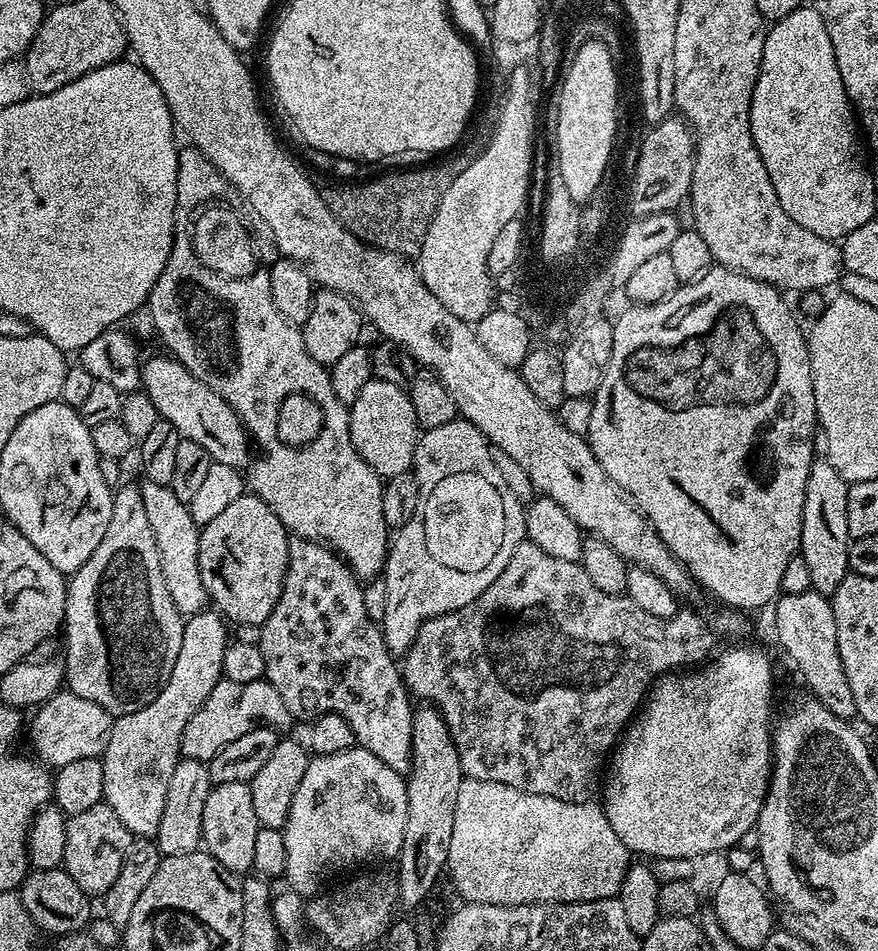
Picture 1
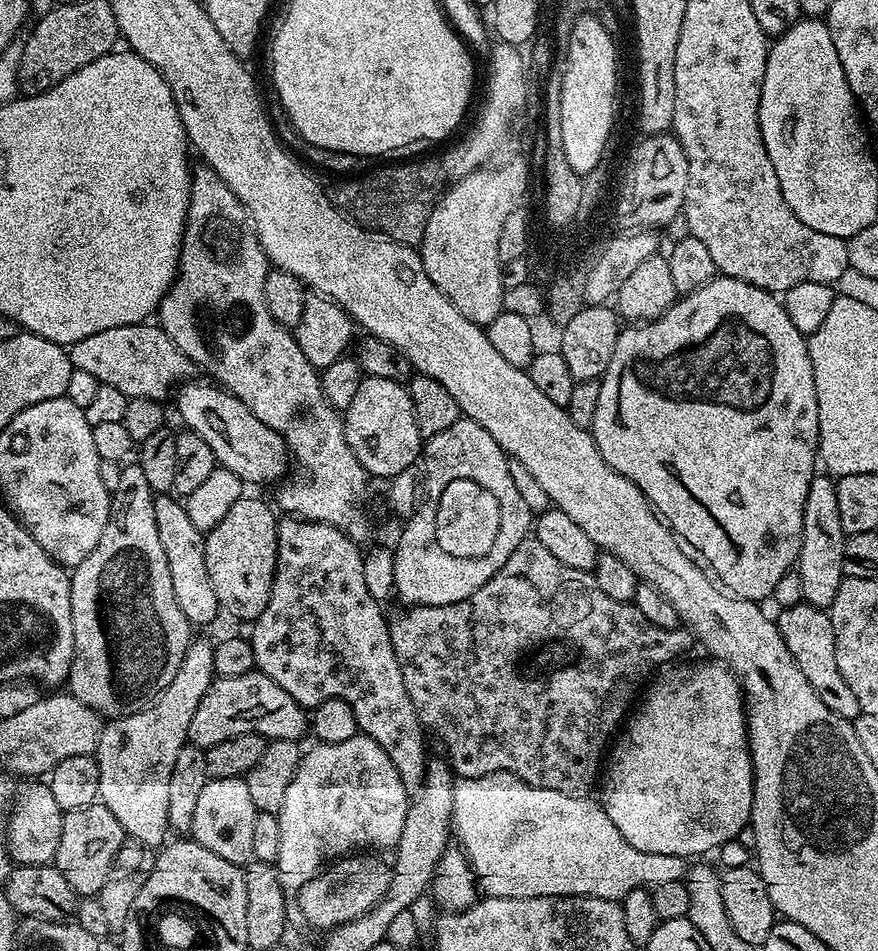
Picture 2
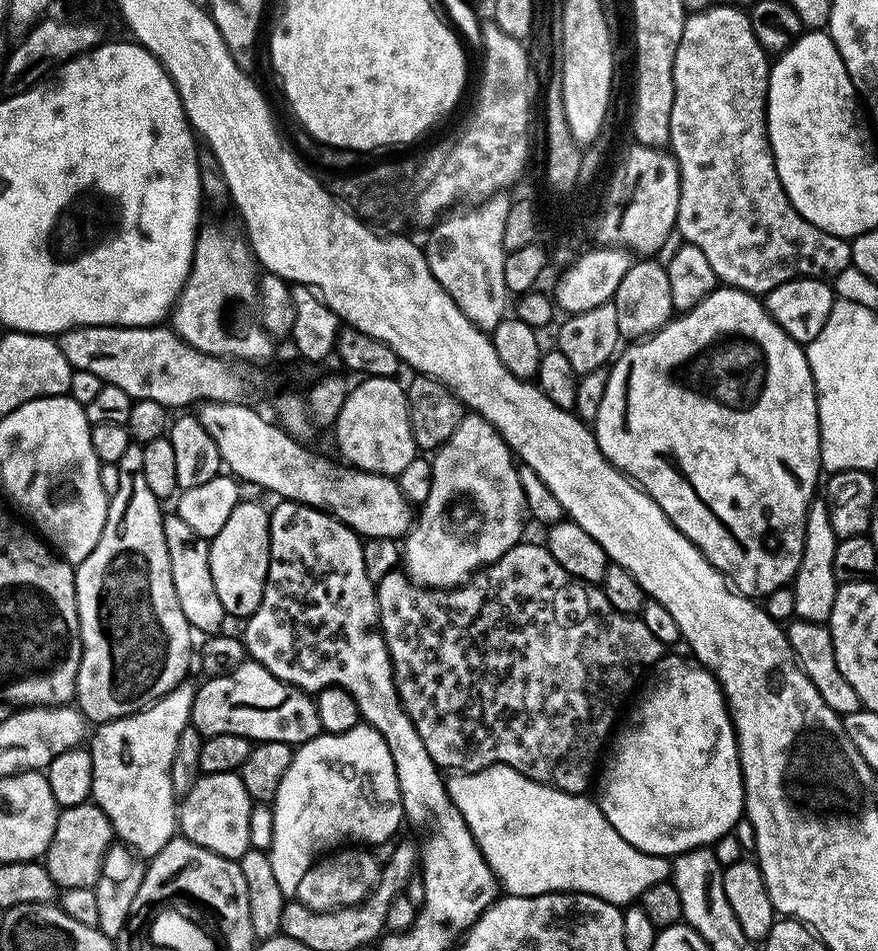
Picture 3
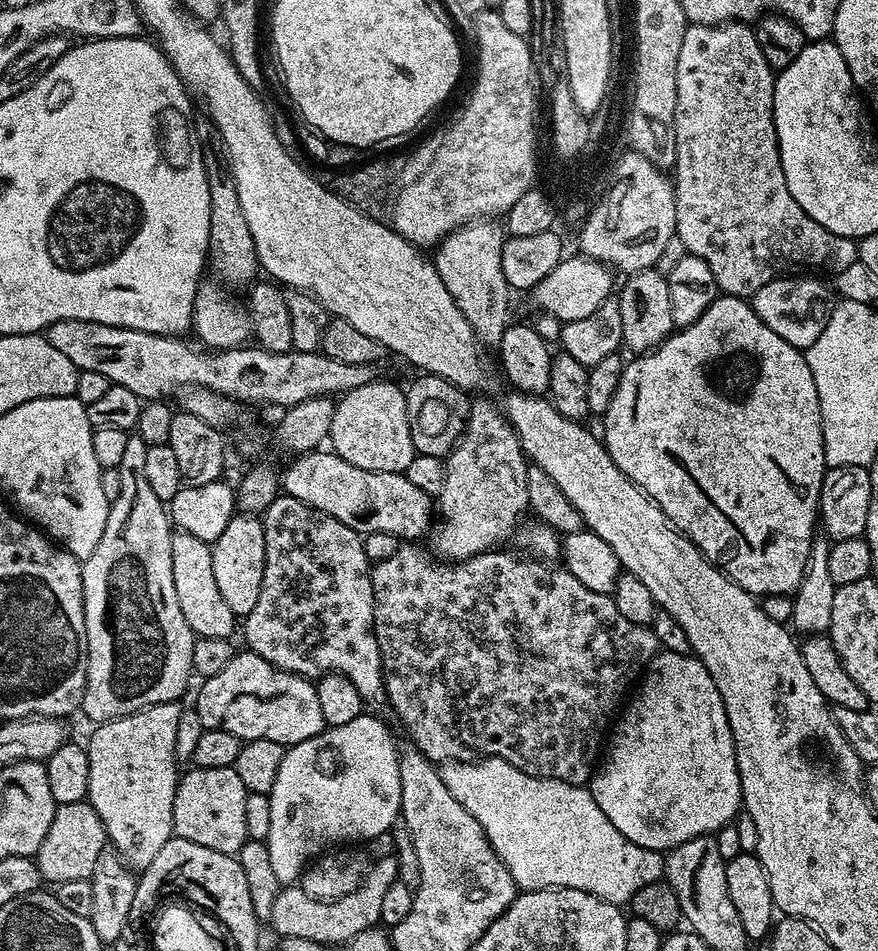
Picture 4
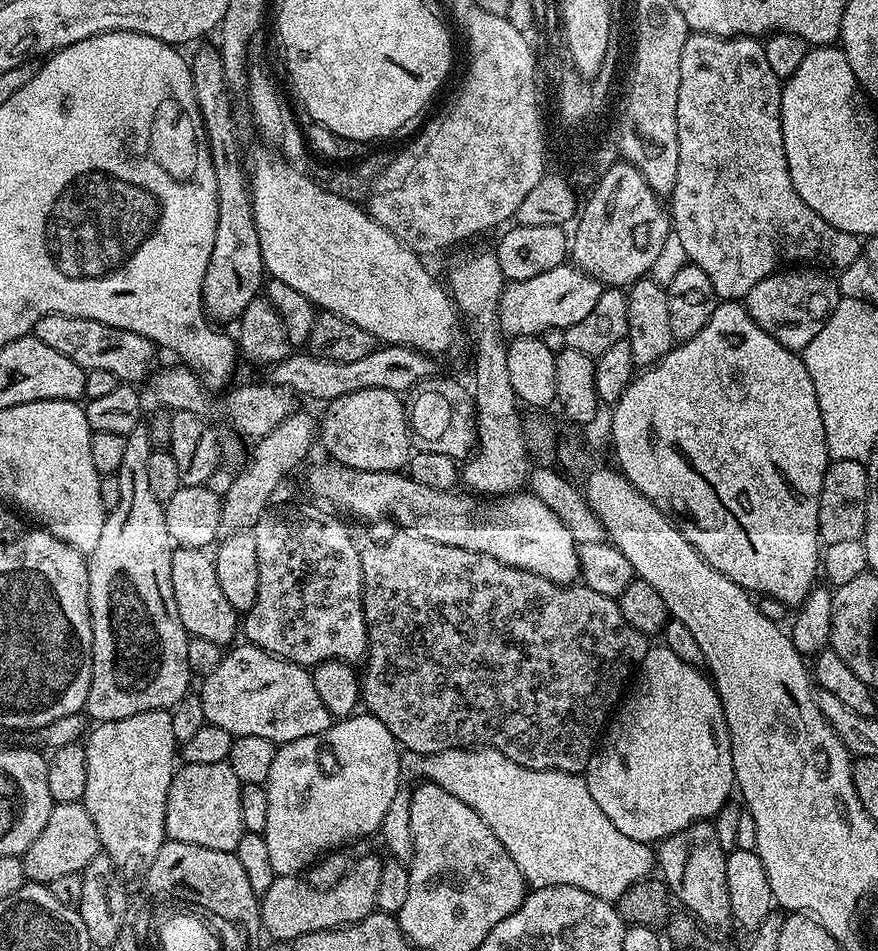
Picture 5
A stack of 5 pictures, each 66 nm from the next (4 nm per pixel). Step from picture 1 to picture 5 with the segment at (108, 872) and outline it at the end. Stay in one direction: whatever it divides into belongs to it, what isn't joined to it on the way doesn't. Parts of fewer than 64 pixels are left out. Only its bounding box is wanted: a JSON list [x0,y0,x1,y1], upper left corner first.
[23,803,101,886]

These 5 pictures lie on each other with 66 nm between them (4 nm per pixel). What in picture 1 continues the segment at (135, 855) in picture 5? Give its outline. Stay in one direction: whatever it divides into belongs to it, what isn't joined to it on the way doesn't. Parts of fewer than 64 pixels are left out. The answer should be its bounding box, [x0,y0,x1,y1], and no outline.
[102,610,230,838]

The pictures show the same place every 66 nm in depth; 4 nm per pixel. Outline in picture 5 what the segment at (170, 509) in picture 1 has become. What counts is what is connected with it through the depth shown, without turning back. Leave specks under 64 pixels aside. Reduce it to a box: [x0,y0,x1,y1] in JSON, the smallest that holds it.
[172,547,238,646]

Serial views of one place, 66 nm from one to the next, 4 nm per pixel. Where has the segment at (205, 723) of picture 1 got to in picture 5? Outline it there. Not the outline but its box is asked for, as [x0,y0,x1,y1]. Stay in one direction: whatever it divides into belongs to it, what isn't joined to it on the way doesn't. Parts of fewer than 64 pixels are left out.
[198,642,334,746]

